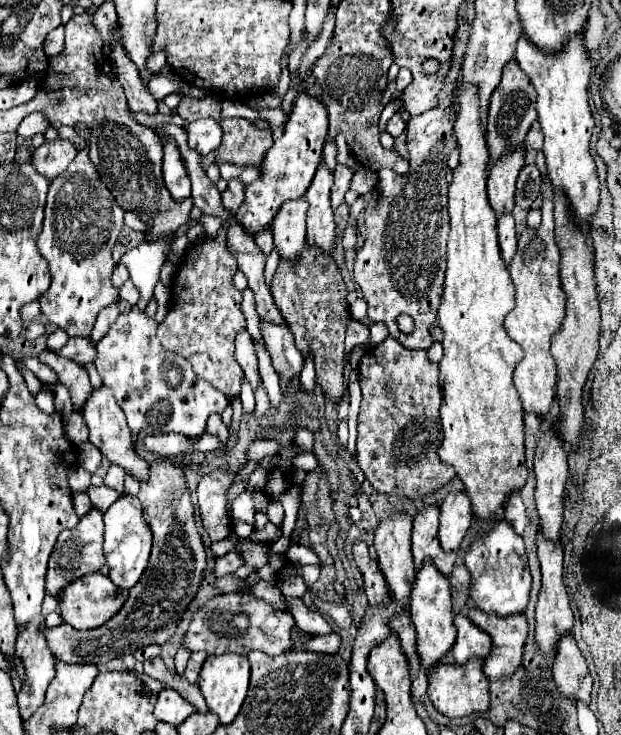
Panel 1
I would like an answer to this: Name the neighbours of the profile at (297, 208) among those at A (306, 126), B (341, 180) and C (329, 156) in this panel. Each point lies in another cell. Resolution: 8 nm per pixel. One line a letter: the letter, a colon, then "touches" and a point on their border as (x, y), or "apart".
A: touches (281, 204)
B: apart
C: apart

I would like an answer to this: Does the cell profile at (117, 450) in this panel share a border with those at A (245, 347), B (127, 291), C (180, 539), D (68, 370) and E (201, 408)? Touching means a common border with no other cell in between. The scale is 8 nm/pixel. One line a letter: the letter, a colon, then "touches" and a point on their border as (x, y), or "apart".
A: apart
B: apart
C: touches (147, 474)
D: touches (86, 399)
E: touches (119, 406)

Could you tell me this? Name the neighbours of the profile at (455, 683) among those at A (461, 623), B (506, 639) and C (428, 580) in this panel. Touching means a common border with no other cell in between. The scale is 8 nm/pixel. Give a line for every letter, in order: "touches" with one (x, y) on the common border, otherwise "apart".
A: touches (467, 660)
B: touches (483, 670)
C: touches (433, 666)

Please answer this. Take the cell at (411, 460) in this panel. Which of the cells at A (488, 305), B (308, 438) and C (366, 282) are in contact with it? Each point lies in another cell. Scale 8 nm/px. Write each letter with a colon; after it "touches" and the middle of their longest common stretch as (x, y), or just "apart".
A: touches (441, 426)
B: apart
C: touches (406, 347)

